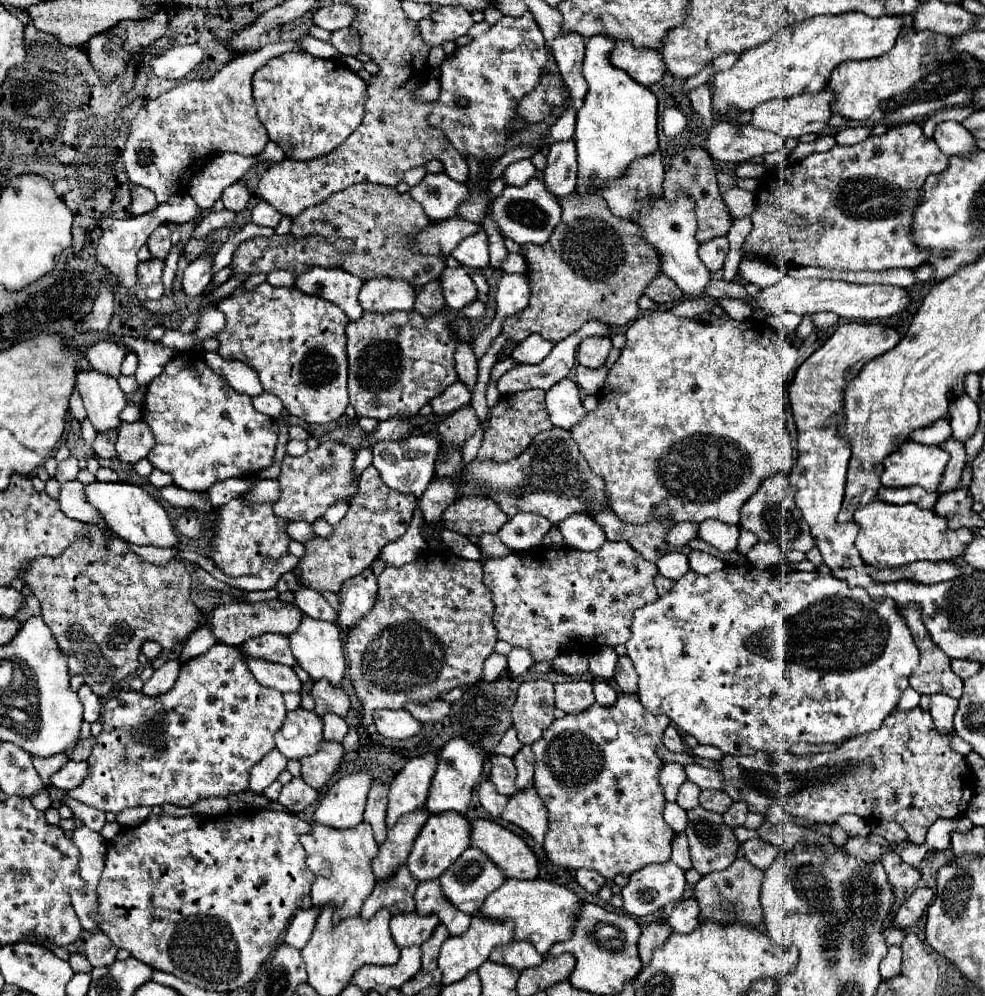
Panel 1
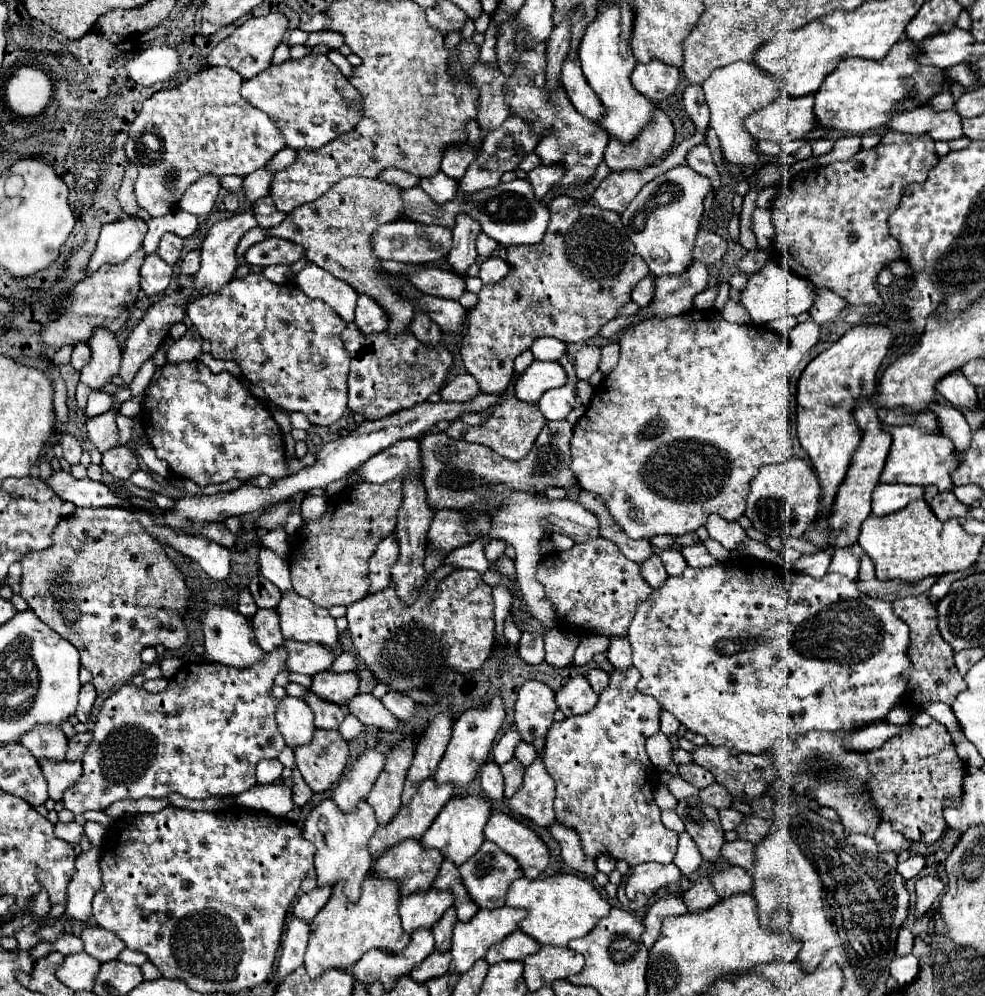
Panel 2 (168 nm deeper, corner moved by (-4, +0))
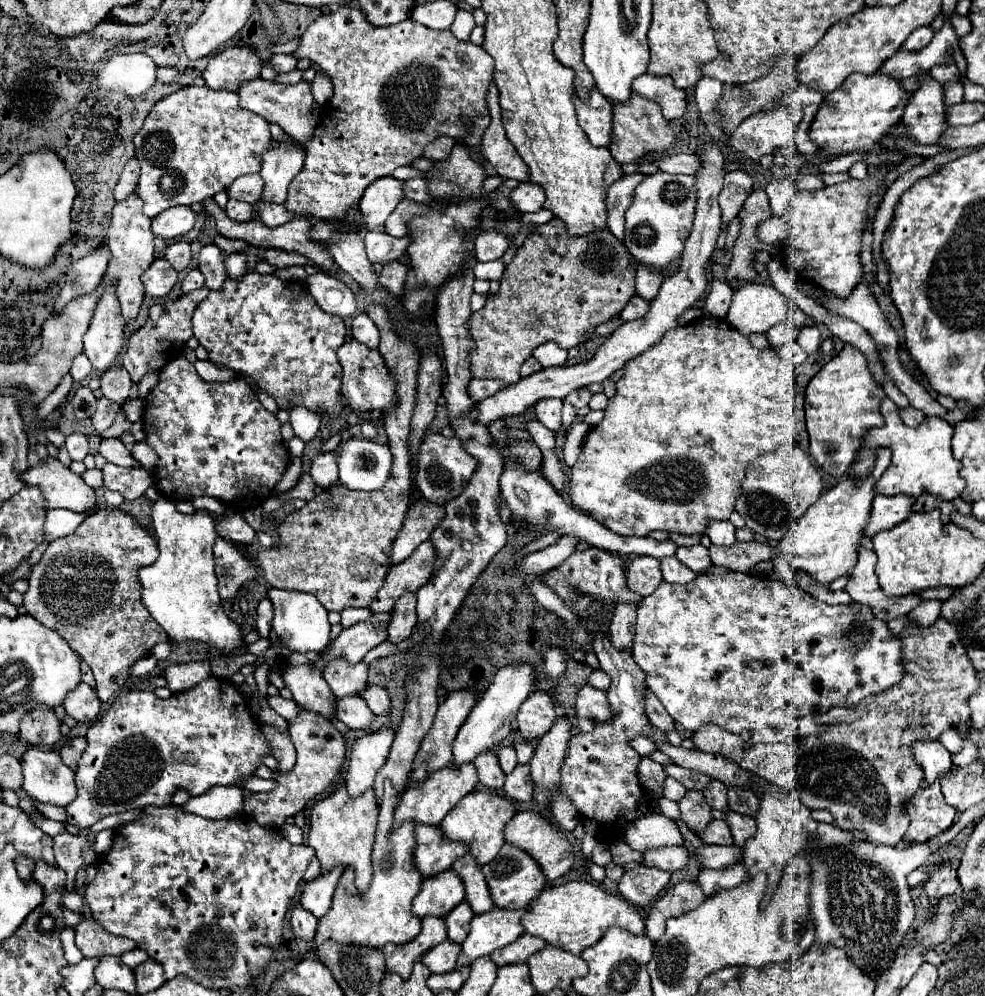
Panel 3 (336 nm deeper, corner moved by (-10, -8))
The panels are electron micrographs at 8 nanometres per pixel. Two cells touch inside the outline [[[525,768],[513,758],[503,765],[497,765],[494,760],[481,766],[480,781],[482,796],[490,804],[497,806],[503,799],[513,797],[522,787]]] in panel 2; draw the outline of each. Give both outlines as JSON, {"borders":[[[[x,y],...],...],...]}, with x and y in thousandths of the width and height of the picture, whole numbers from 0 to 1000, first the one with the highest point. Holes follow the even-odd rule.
{"borders":[[[[525,761],[511,766],[508,771],[512,780],[512,799],[517,802],[530,790],[533,771]]],[[[502,763],[495,764],[488,769],[487,775],[489,799],[497,807],[505,809],[509,807],[512,799],[512,780],[509,771]]]]}

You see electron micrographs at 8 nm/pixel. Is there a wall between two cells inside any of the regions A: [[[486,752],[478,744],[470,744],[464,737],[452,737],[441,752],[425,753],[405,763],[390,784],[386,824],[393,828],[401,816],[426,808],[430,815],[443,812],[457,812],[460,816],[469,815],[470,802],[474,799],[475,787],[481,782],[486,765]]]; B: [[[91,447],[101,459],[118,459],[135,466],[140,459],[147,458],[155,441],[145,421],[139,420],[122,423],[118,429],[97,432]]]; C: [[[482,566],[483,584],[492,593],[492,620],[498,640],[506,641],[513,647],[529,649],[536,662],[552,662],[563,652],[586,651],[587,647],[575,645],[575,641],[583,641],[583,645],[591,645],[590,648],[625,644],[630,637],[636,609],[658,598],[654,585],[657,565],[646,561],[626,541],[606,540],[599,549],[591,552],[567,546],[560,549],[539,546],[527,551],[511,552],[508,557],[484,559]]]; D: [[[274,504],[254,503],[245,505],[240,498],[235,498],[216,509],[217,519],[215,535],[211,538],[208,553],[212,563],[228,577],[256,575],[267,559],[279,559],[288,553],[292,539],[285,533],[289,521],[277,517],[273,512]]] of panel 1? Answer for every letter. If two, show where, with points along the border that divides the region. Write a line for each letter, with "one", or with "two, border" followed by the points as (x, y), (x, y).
A: two, border (437, 753), (437, 764), (430, 781), (425, 806)
B: two, border (118, 429), (114, 443), (116, 458)
C: one
D: one

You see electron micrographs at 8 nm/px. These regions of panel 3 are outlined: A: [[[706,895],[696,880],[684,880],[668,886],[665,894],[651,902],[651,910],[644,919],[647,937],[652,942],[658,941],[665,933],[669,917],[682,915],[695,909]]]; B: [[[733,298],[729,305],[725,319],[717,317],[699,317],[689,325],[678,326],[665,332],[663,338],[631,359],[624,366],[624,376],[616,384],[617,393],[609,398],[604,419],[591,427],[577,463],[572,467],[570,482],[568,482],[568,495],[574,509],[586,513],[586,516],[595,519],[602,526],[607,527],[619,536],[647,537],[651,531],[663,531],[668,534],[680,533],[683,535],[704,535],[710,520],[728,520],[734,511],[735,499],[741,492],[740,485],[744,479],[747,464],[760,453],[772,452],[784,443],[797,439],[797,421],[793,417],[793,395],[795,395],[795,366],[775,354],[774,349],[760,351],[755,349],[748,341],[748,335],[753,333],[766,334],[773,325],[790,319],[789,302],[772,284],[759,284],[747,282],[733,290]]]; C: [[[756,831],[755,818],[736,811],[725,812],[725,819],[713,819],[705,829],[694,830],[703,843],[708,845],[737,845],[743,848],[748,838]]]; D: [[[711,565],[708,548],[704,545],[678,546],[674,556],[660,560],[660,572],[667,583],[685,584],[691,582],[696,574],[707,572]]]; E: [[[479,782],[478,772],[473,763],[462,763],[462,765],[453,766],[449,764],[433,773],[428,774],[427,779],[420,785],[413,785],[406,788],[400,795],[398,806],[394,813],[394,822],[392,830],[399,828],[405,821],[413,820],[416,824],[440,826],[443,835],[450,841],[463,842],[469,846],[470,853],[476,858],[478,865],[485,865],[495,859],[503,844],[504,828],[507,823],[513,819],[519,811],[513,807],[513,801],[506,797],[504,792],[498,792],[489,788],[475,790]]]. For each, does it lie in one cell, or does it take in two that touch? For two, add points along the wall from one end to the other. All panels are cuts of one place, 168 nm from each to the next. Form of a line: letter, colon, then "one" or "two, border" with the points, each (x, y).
A: one
B: two, border (725, 318), (733, 328), (747, 336)
C: two, border (724, 819), (730, 832), (734, 844)
D: two, border (673, 556), (676, 556), (695, 574)
E: two, border (474, 790), (471, 790), (442, 819), (440, 825)

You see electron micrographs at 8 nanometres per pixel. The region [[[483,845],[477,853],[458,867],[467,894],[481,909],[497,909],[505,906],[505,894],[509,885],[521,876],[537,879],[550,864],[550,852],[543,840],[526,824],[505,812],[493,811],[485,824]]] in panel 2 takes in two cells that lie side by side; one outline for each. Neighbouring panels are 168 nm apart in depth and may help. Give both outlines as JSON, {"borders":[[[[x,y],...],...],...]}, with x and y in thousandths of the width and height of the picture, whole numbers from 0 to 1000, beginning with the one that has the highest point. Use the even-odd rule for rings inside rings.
{"borders":[[[[499,815],[492,827],[491,841],[521,860],[535,883],[548,882],[558,867],[558,855],[552,844],[513,815]]],[[[493,844],[484,856],[465,870],[474,898],[488,913],[505,913],[513,910],[513,898],[523,883],[531,880],[527,866],[505,848]]]]}

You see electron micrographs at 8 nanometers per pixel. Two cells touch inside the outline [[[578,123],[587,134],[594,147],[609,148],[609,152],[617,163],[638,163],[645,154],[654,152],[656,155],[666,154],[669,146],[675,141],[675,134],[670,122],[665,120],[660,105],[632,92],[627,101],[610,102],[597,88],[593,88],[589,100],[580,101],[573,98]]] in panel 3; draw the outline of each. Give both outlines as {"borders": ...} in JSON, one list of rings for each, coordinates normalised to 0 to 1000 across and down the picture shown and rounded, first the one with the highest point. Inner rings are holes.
{"borders":[[[[602,88],[598,100],[582,98],[587,123],[596,135],[603,148],[615,148],[621,145],[622,106],[606,88]]],[[[642,92],[637,101],[621,102],[622,130],[621,145],[618,153],[626,164],[648,164],[655,155],[664,153],[666,156],[676,155],[679,147],[685,142],[685,135],[680,122],[675,120],[670,105]]]]}

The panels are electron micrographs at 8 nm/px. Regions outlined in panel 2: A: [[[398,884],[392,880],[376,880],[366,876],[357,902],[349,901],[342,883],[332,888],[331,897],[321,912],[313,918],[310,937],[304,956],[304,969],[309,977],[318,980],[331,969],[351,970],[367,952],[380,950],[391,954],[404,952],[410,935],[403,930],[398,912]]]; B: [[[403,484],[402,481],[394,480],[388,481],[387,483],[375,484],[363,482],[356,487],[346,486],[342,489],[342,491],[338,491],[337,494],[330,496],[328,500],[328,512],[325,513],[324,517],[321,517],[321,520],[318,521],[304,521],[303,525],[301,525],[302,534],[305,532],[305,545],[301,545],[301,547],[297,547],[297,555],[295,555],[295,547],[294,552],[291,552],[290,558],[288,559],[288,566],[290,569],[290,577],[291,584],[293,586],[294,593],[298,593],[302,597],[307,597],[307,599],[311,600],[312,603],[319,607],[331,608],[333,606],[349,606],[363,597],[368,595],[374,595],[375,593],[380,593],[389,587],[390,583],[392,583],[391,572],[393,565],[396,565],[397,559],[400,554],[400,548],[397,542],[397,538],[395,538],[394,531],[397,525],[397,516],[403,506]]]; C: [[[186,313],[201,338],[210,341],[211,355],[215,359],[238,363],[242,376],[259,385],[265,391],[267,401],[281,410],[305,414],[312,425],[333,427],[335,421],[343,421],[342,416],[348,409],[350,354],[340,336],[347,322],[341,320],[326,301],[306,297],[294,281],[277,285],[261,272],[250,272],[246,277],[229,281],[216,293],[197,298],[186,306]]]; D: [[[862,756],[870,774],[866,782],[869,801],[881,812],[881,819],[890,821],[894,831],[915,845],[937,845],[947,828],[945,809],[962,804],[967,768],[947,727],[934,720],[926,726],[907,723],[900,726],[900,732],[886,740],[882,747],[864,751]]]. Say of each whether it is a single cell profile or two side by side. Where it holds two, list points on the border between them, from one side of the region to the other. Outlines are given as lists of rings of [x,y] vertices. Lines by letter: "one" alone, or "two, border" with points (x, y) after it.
A: one
B: two, border (393, 534), (390, 533), (386, 536), (368, 558), (365, 571), (369, 583), (368, 593)
C: one
D: one

